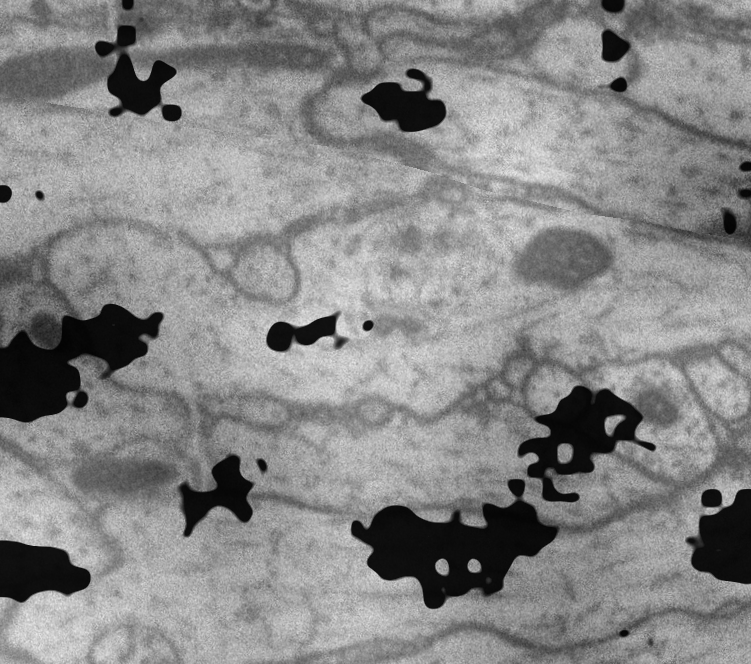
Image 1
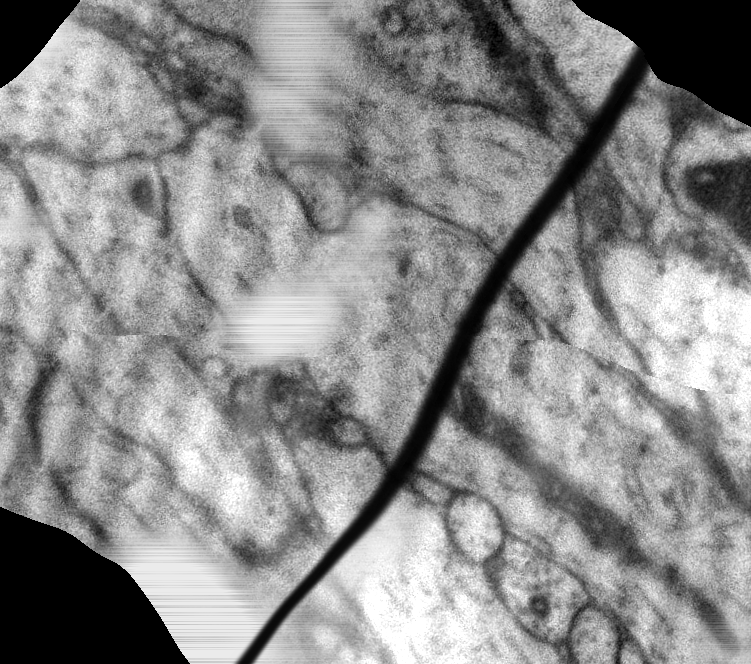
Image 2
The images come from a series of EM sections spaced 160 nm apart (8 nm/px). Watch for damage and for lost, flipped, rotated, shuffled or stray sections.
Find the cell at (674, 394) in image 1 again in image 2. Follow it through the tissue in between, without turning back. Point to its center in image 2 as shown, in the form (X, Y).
(543, 598)

